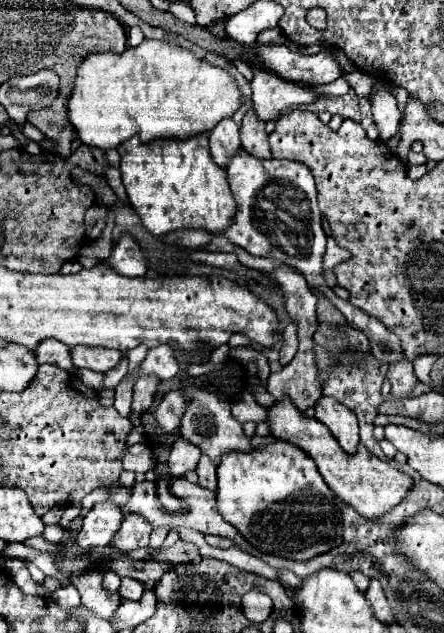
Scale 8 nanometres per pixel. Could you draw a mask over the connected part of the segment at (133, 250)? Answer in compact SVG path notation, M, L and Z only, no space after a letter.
M123 236L119 244L113 248L107 264L117 270L123 276L143 276L147 272L147 258L141 252L141 248L135 244L135 240L129 236Z

